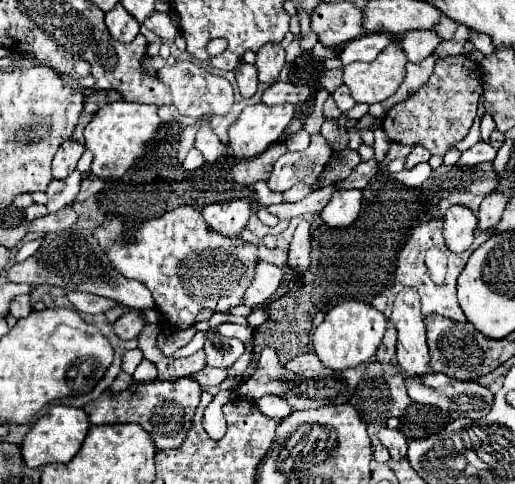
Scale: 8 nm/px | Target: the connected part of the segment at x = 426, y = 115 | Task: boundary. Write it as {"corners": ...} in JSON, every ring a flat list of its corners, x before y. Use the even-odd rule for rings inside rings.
{"corners":[[464,54,440,58,436,60,434,72,428,78,428,82,422,84,418,92,414,92,410,98,398,102,386,112,382,128,388,132,392,142,422,144,432,154,444,156,450,150,452,142,458,142,468,134,476,118,482,92,484,92,482,74,480,66,474,60,470,60]]}

